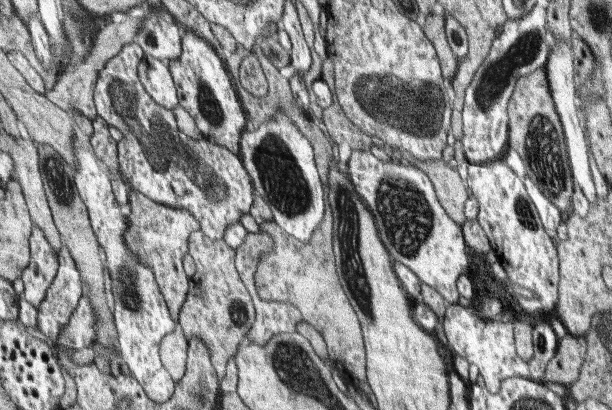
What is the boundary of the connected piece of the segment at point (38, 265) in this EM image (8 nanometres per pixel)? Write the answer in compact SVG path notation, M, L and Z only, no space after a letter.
M32 226L30 234L30 264L23 269L21 279L24 283L22 297L38 307L46 297L52 280L56 277L59 267L59 255L54 252L44 232L38 226Z

